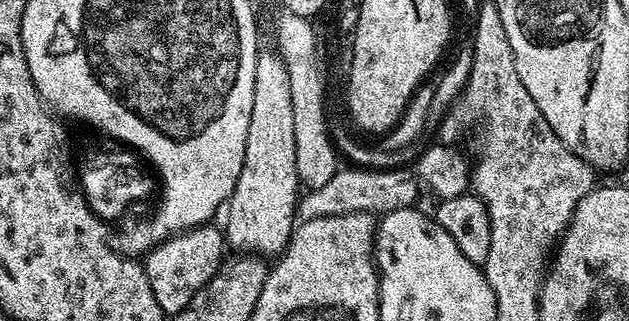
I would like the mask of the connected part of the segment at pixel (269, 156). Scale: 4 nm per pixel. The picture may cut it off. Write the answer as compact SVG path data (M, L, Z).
M260 51L257 58L257 70L253 78L253 114L249 114L249 134L245 137L245 162L241 166L241 174L237 178L237 186L233 190L230 200L225 205L227 212L227 228L225 227L225 240L243 254L267 254L263 252L282 253L291 240L291 234L296 227L297 220L297 193L300 191L299 175L297 174L297 141L293 135L293 94L289 90L289 70L285 70L285 62L279 57L278 51Z

